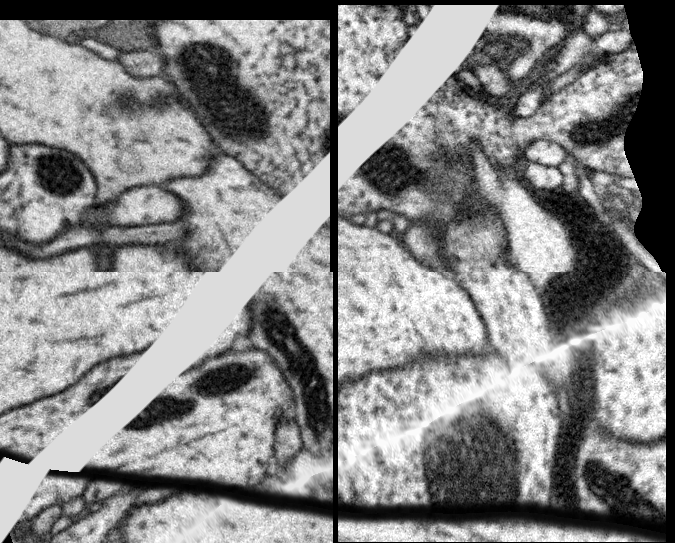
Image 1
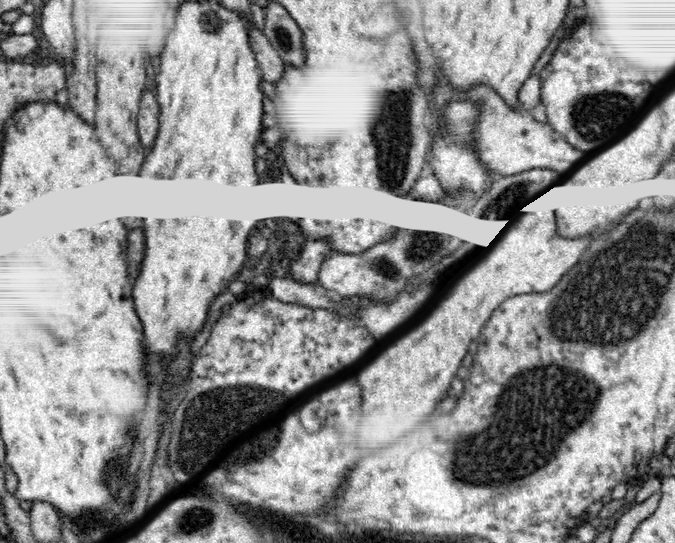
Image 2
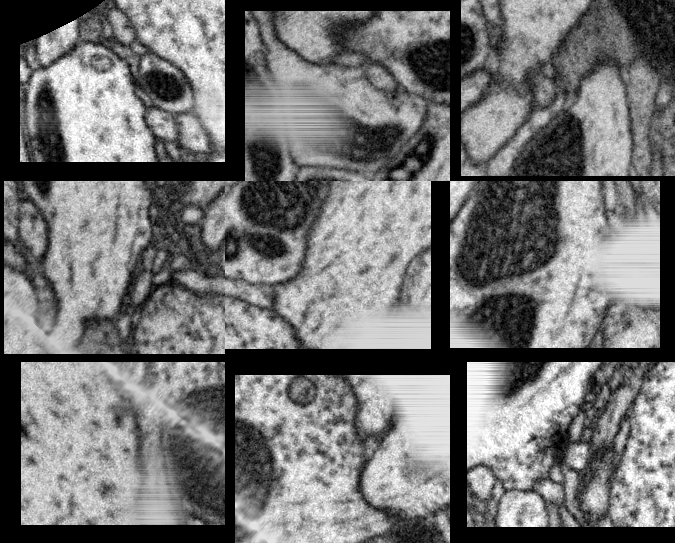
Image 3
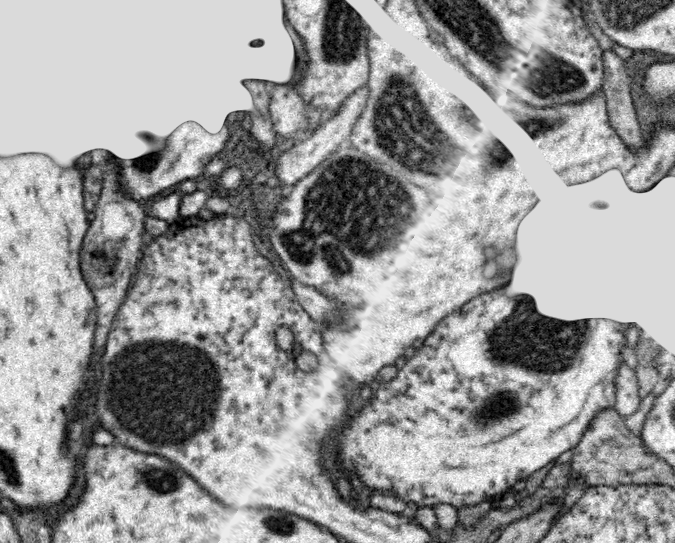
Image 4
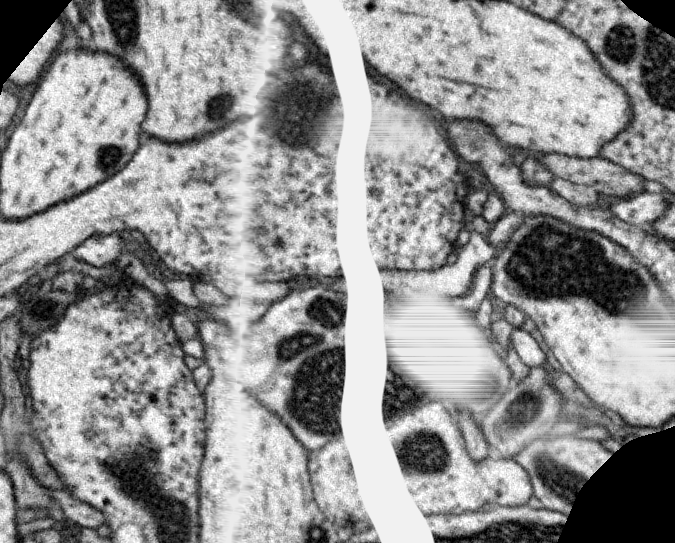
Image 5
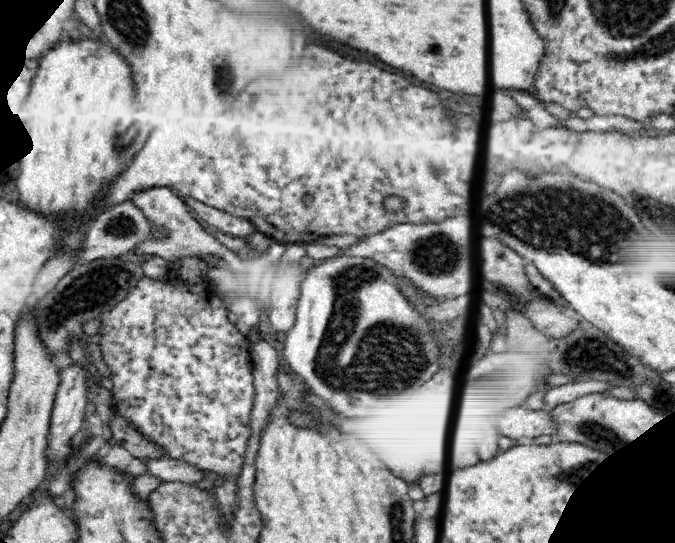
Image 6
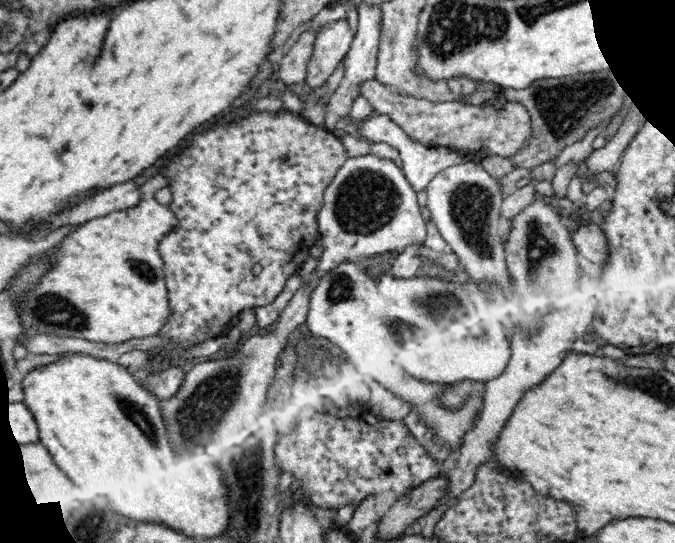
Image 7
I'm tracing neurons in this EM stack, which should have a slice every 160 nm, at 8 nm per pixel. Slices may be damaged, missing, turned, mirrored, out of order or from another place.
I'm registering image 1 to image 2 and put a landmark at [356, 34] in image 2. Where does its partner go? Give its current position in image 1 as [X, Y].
[50, 423]

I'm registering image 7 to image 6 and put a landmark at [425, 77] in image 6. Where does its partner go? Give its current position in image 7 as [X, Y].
[233, 92]

